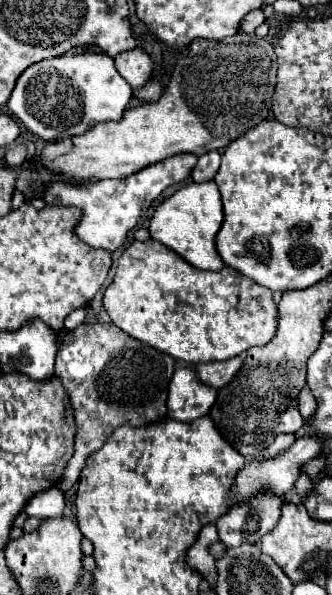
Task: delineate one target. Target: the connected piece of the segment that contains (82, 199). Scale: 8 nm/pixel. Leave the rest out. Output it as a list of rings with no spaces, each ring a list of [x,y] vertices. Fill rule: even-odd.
[[[190,153],[172,155],[172,157],[166,157],[164,161],[144,167],[142,171],[136,171],[134,175],[130,175],[126,179],[108,179],[108,181],[100,181],[96,185],[86,185],[86,187],[76,187],[70,183],[52,183],[44,193],[44,201],[52,203],[52,205],[54,203],[66,205],[66,207],[74,205],[74,207],[82,209],[82,221],[80,221],[80,225],[76,225],[78,237],[94,249],[102,247],[102,249],[108,249],[114,253],[126,241],[128,231],[136,229],[136,225],[140,223],[142,209],[150,207],[150,203],[168,185],[184,181],[192,173],[196,159],[198,157],[190,155]]]

